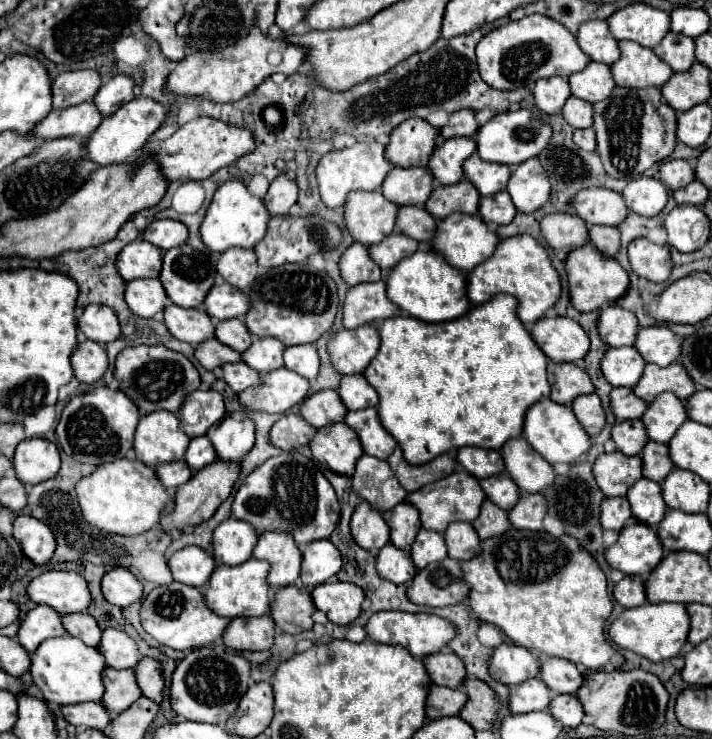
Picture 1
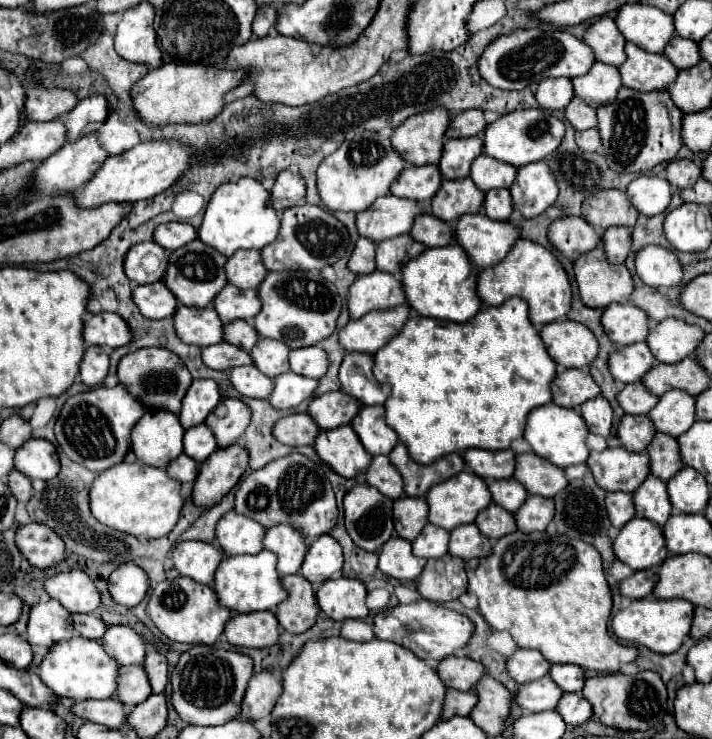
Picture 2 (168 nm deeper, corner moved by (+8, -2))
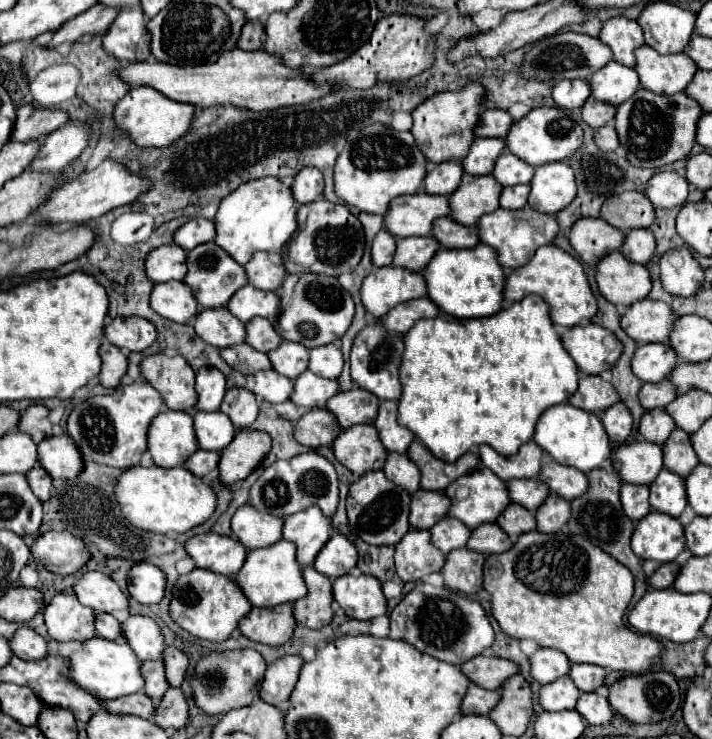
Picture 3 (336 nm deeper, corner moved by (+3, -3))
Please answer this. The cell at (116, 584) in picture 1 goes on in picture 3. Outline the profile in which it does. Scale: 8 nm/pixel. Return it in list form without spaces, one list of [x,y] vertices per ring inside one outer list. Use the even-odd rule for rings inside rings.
[[[136,563],[128,573],[128,593],[142,605],[156,605],[164,597],[166,575],[152,563]]]

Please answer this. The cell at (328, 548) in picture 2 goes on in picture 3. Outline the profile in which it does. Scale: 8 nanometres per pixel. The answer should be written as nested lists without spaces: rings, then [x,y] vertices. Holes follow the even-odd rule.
[[[334,533],[322,547],[322,551],[316,555],[314,569],[318,573],[326,573],[326,577],[340,577],[356,565],[356,559],[358,553],[354,543],[348,537]]]

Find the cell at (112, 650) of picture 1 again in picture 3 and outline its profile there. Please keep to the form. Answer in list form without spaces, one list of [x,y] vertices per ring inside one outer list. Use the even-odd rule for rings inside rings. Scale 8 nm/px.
[[[134,615],[126,623],[122,623],[120,635],[126,639],[126,643],[132,647],[132,651],[140,661],[162,657],[164,639],[154,619],[144,615]]]

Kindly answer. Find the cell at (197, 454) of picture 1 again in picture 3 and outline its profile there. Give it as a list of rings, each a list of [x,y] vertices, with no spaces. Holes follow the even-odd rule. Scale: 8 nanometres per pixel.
[[[198,411],[194,415],[194,431],[196,431],[198,447],[216,453],[220,453],[236,435],[234,427],[230,425],[230,419],[220,411],[214,413]]]

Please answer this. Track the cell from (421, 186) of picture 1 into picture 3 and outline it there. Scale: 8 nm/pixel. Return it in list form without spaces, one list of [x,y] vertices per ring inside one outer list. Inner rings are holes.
[[[446,161],[440,165],[430,165],[424,177],[424,191],[428,195],[450,195],[458,189],[462,179],[462,167],[456,161]]]

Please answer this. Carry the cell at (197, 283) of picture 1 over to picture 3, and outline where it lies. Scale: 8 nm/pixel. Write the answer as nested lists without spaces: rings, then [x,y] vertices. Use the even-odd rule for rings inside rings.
[[[214,241],[202,243],[192,251],[188,251],[186,265],[188,265],[188,273],[184,277],[184,283],[192,289],[200,307],[224,307],[230,301],[230,297],[248,283],[244,275],[244,267],[234,263],[232,257],[224,249],[220,249]]]

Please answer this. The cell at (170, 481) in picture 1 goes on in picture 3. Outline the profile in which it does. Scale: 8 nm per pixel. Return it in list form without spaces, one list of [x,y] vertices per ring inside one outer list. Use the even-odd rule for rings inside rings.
[[[198,449],[194,455],[188,457],[188,461],[186,461],[184,467],[190,473],[194,473],[196,477],[204,477],[204,475],[208,475],[210,471],[214,471],[218,467],[218,459],[220,459],[218,453],[208,453],[208,451]]]

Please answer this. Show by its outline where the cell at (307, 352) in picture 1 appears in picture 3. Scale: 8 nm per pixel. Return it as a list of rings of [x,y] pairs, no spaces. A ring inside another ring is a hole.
[[[330,343],[330,345],[322,345],[318,349],[310,349],[310,365],[308,369],[312,373],[318,373],[320,377],[326,379],[336,379],[342,371],[342,353],[338,349],[338,345]]]

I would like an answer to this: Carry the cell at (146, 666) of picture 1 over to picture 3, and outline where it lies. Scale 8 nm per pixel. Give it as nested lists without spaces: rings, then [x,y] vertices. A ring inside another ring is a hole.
[[[166,647],[164,655],[162,655],[162,661],[164,661],[168,685],[170,687],[180,687],[180,683],[184,679],[184,673],[186,673],[186,667],[188,667],[188,657],[176,647]]]

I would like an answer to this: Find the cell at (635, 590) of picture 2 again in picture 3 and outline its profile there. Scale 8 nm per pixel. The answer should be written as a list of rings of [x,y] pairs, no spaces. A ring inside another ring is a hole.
[[[666,563],[666,565],[660,565],[648,579],[646,579],[646,583],[648,583],[648,587],[652,587],[652,589],[670,589],[672,587],[672,583],[674,583],[674,579],[676,579],[676,575],[678,575],[678,563]]]

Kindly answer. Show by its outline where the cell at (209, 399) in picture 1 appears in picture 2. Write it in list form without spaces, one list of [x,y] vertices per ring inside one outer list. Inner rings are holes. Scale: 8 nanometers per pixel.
[[[193,380],[183,398],[183,408],[179,412],[181,426],[187,430],[195,424],[201,424],[201,420],[205,420],[209,412],[215,410],[219,398],[221,396],[213,380]]]

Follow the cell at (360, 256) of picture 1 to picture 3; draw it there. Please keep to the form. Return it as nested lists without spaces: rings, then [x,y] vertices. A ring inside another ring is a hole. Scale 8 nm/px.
[[[380,229],[378,235],[374,237],[372,249],[370,249],[374,267],[386,267],[386,265],[390,265],[390,261],[394,257],[394,245],[396,245],[396,239],[386,229]]]

